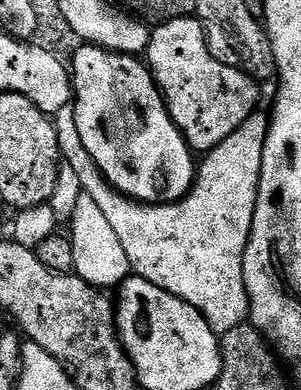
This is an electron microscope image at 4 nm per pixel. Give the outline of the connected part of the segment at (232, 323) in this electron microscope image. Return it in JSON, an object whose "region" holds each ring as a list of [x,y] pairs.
{"region":[[[66,106],[57,113],[55,117],[57,126],[57,137],[59,138],[59,150],[61,151],[61,159],[64,167],[74,176],[79,178],[79,186],[83,195],[94,200],[99,206],[100,212],[107,218],[107,222],[111,225],[111,230],[115,230],[119,243],[123,246],[123,254],[127,256],[127,262],[131,269],[132,275],[141,276],[147,282],[151,282],[155,286],[159,286],[159,290],[167,290],[167,294],[171,294],[175,298],[179,298],[183,302],[187,302],[191,306],[195,306],[195,310],[199,312],[206,322],[213,327],[214,332],[223,334],[227,330],[235,330],[240,324],[246,323],[249,315],[249,295],[245,290],[245,283],[241,274],[241,262],[245,253],[245,246],[249,241],[249,230],[253,221],[255,212],[255,202],[257,201],[257,187],[259,186],[259,174],[263,166],[263,146],[267,138],[267,130],[269,129],[269,116],[261,113],[261,110],[254,110],[249,117],[243,122],[243,126],[239,126],[237,130],[232,132],[227,138],[223,138],[223,142],[219,142],[219,146],[210,148],[204,153],[205,160],[196,165],[195,175],[193,177],[193,188],[181,200],[174,200],[172,204],[143,204],[139,200],[131,200],[128,196],[124,196],[122,192],[116,192],[113,187],[105,180],[105,175],[101,173],[95,166],[95,162],[91,158],[91,154],[87,154],[87,146],[83,146],[83,138],[79,138],[79,128],[75,126],[75,114],[72,107]]]}

